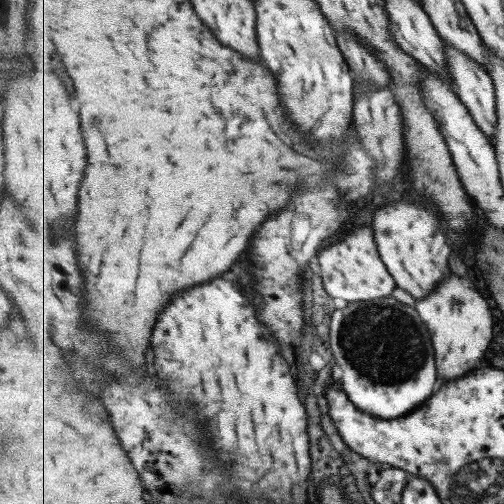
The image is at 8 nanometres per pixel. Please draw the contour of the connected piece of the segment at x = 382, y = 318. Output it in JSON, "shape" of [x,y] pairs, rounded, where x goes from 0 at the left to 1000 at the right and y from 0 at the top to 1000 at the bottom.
{"shape":[[[784,589],[690,601],[657,621],[659,700],[681,730],[677,766],[692,792],[744,827],[786,831],[833,808],[871,754],[857,661],[833,619]]]}

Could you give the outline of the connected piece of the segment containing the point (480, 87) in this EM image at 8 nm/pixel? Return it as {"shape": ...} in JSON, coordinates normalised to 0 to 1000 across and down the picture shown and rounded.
{"shape":[[[885,87],[883,107],[887,107],[891,143],[899,151],[903,177],[911,192],[915,192],[923,210],[931,212],[938,236],[946,240],[954,258],[966,264],[974,284],[986,290],[986,244],[990,244],[990,230],[986,230],[986,187],[976,151],[954,133],[950,121],[895,87]]]}

